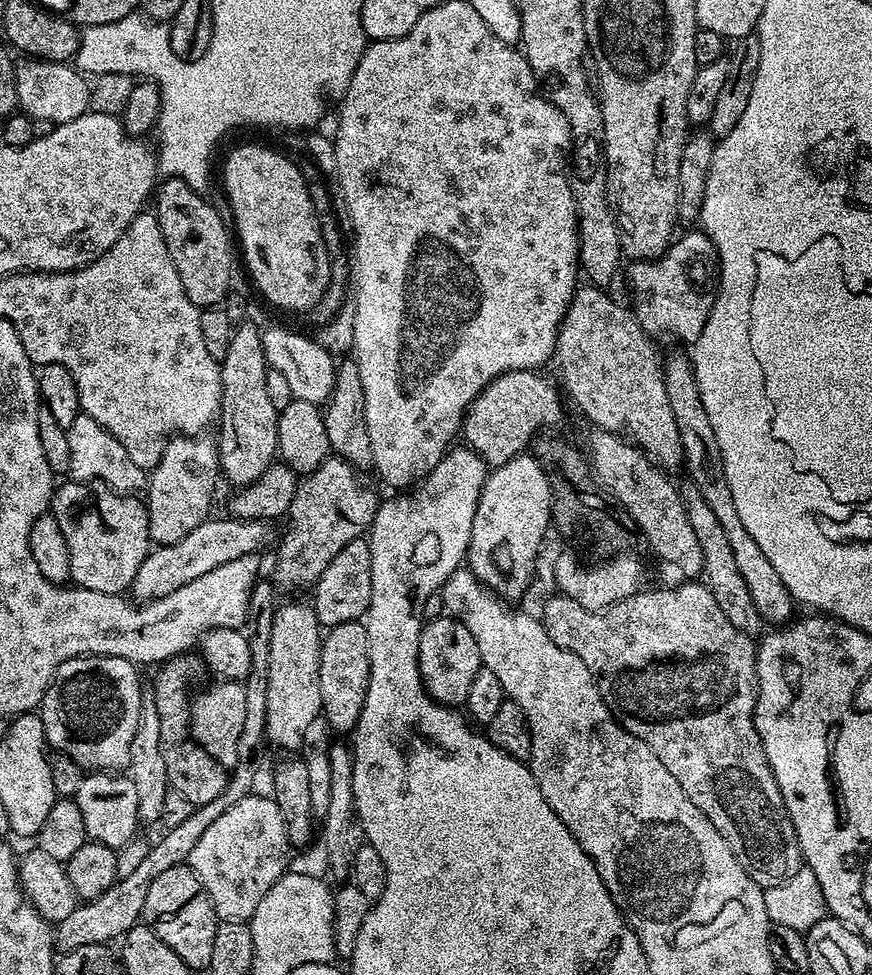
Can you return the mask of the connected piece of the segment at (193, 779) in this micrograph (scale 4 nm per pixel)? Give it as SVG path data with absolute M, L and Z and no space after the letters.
M185 654L174 656L159 665L156 676L156 713L158 722L162 722L162 759L166 761L166 774L171 791L182 794L186 802L193 806L209 804L218 794L222 794L229 773L202 746L196 743L190 735L190 695L188 691L192 683L206 672L206 665L199 655Z

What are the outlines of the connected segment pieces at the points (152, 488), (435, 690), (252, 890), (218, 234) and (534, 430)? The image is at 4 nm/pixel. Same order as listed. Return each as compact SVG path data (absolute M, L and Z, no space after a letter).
M207 435L181 436L168 441L162 458L151 469L146 480L146 507L148 509L148 539L153 545L173 544L194 526L209 519L212 495L216 492L216 479L221 479L220 453L217 445L207 440Z
M442 615L436 620L427 621L420 629L418 642L418 670L425 690L439 704L463 706L466 694L470 694L470 681L481 668L478 642L470 635L470 630L461 620L450 615Z
M253 794L219 815L208 827L206 834L198 838L198 846L194 846L187 867L191 868L198 882L202 882L220 920L248 922L251 921L254 910L258 910L258 902L262 902L266 890L270 890L270 886L274 886L274 882L278 882L278 878L284 876L289 867L288 852L290 853L290 845L286 838L286 826L282 822L282 814L278 810L276 801L268 794L264 796Z
M168 178L163 182L165 184L161 188L159 185L154 196L154 204L156 200L154 214L162 226L162 238L166 238L166 250L170 250L170 262L174 262L174 270L178 270L178 278L182 278L182 290L186 290L186 298L190 298L190 302L194 302L194 306L201 310L223 305L234 284L232 283L233 233L229 225L228 228L224 225L224 220L216 213L215 206L207 204L203 200L205 197L190 186L186 186L186 182L175 178Z
M536 370L507 372L494 378L464 414L462 440L484 460L497 468L521 455L545 430L551 429L564 416L561 391Z

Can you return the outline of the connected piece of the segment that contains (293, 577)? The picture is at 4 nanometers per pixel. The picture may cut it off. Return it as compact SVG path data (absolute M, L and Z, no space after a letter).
M332 454L297 483L294 502L290 502L286 517L288 529L279 537L280 549L270 575L272 584L281 593L291 588L311 589L334 554L338 554L346 542L361 539L371 529L378 495L370 485L360 481L360 476L347 460Z

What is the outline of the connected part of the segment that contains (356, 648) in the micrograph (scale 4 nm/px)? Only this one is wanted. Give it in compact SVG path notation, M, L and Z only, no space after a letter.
M351 620L327 629L320 641L320 665L318 666L323 723L328 723L336 732L351 733L362 714L369 682L370 642L366 634L366 623Z

